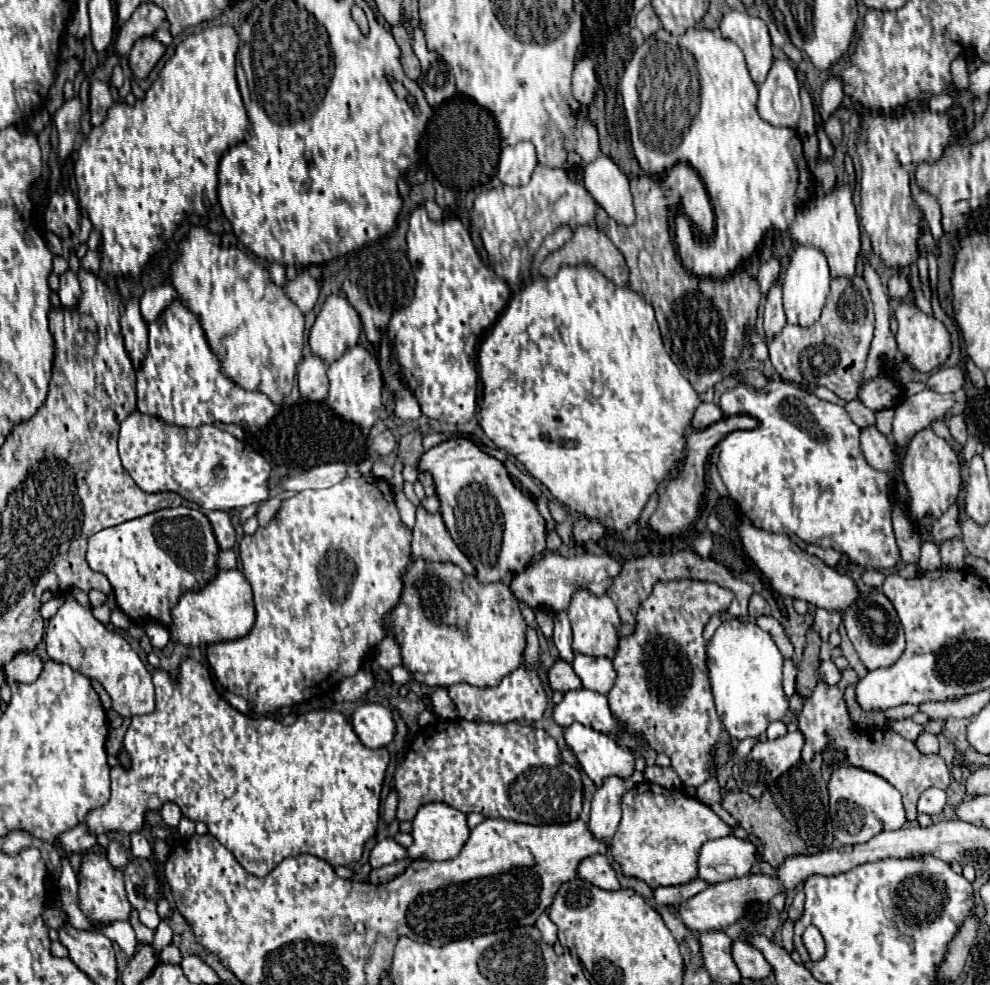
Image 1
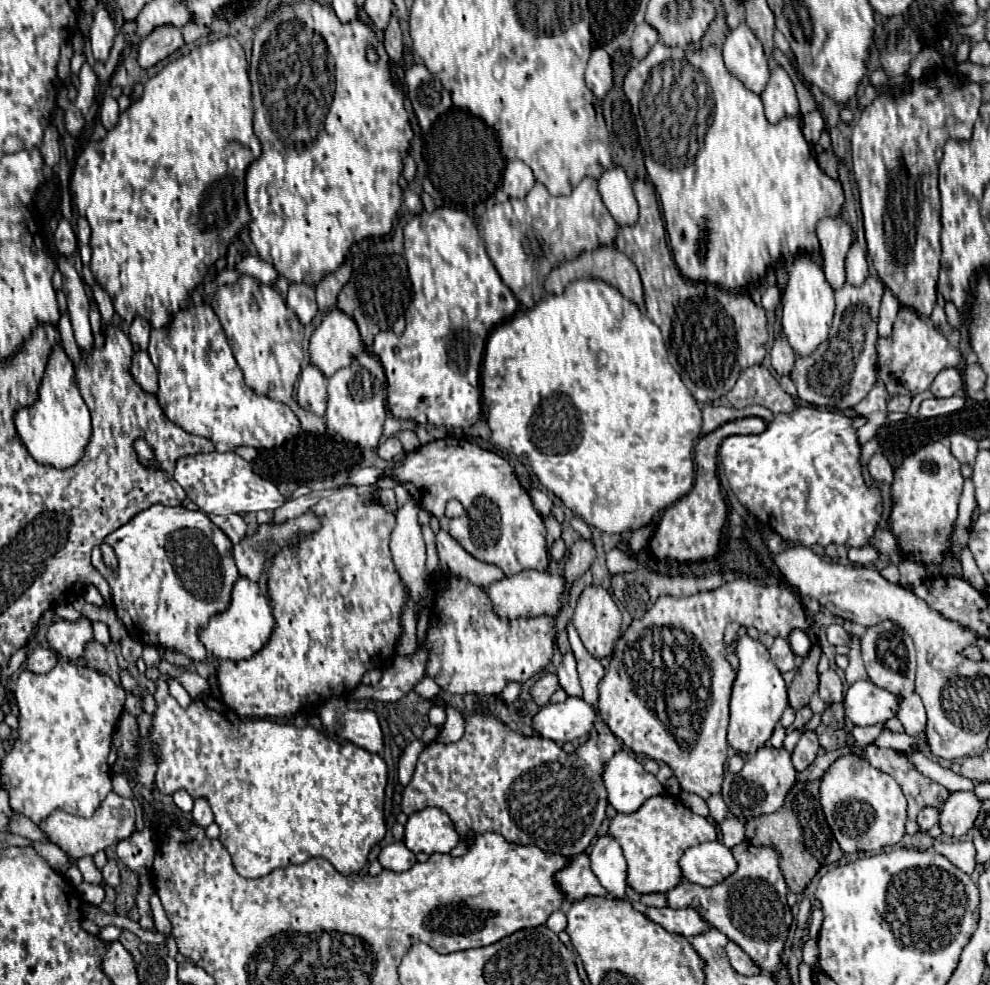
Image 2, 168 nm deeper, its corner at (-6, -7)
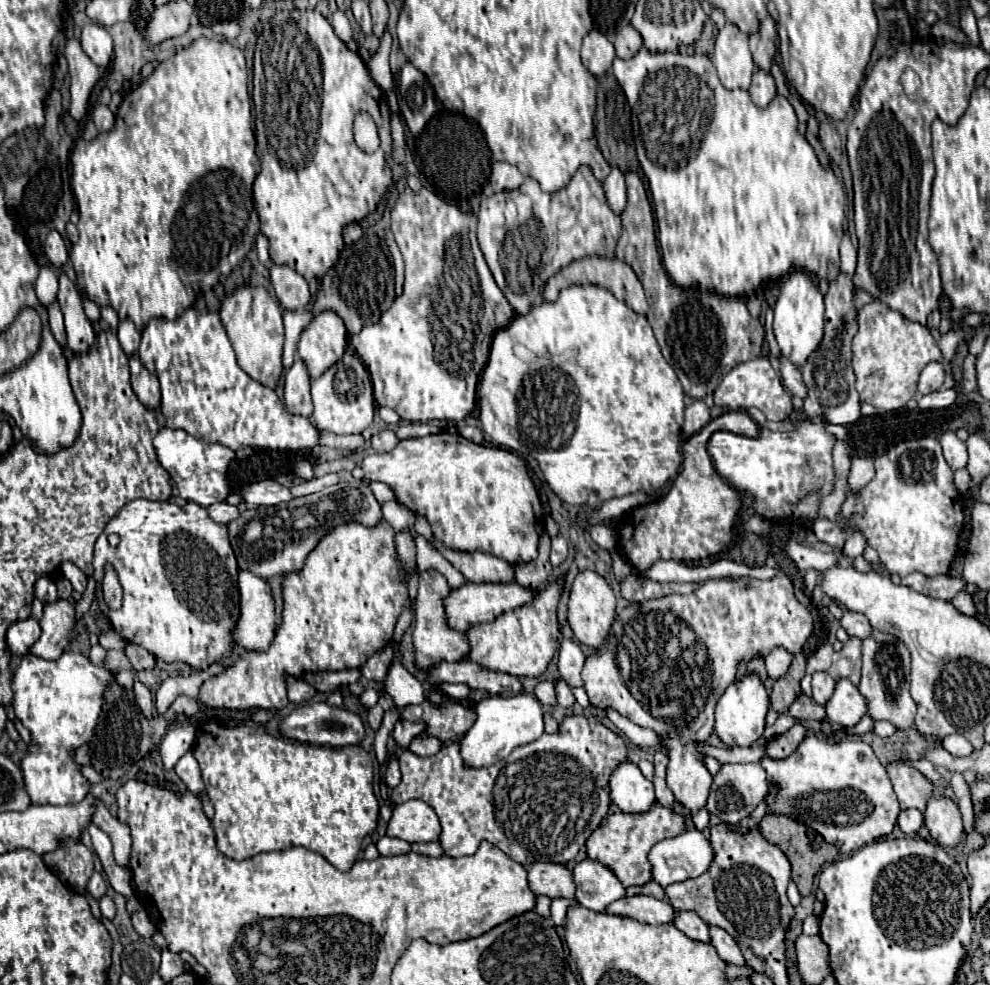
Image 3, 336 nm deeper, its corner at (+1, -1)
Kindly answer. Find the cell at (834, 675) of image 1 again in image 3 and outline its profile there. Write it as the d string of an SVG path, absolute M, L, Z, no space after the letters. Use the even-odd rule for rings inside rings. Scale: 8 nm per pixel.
M822 671L814 673L812 675L812 697L814 697L814 701L824 705L832 697L834 685L836 683L834 683L834 679L828 673L822 673Z

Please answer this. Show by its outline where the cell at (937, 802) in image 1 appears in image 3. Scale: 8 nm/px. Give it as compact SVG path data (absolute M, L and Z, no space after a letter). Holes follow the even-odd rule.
M906 809L898 815L898 827L906 835L914 835L924 823L924 815L918 809Z

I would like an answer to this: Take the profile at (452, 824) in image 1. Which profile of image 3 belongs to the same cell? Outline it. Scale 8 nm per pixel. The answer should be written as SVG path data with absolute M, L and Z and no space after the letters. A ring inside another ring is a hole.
M412 799L394 807L386 829L388 837L398 837L408 843L416 841L438 841L440 821L424 801Z

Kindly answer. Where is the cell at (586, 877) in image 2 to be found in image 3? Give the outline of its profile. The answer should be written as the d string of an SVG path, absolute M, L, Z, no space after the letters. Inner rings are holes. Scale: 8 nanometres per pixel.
M534 863L528 871L528 887L534 895L546 895L550 899L556 897L574 897L574 881L570 877L570 869L558 863Z

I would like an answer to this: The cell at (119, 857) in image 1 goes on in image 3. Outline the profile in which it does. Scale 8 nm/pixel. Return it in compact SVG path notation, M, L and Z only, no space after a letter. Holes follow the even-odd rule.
M94 873L94 875L90 877L90 881L88 881L88 893L90 893L96 901L106 895L106 881L102 879L100 873Z

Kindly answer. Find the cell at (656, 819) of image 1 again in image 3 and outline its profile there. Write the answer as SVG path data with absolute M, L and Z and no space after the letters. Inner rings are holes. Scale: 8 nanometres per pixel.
M658 803L654 805L652 811L642 813L642 815L614 813L614 815L608 815L602 821L602 825L588 837L588 841L586 841L586 857L606 865L620 879L620 883L624 887L646 885L652 879L650 877L650 865L646 865L646 853L658 841L668 839L668 837L676 837L682 831L686 831L684 817L680 817L678 813L666 809L666 807L658 805Z

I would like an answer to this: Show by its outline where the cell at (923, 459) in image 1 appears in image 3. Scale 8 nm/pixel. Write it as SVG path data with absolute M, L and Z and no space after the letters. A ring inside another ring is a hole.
M932 437L902 441L874 461L876 475L862 489L862 515L852 515L850 525L876 549L880 563L906 577L914 571L926 577L946 575L958 551L958 535L964 525L964 507L946 465L942 447Z

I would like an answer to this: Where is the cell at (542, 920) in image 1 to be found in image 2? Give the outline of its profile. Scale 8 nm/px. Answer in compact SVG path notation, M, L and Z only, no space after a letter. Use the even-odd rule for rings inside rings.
M555 911L549 915L547 919L547 927L553 931L553 933L561 933L565 929L565 913L563 911Z

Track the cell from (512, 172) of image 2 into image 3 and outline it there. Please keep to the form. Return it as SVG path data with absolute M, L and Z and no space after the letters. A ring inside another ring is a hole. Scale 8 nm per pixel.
M500 161L492 165L490 173L490 187L494 191L506 191L506 189L518 189L524 181L524 175L510 163Z

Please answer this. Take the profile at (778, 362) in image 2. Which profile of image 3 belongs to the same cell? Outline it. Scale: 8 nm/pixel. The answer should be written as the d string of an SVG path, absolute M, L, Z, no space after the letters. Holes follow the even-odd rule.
M780 357L780 373L782 373L782 381L790 389L790 393L800 397L800 399L806 399L808 389L806 389L804 381L802 381L800 369L796 365L790 365L790 361L786 361L784 357Z

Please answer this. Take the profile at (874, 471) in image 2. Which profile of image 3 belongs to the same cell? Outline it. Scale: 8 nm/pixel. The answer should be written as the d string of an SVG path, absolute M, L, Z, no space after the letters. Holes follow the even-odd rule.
M870 457L852 459L848 473L848 487L852 491L860 491L862 487L866 487L872 477L874 477L874 461Z

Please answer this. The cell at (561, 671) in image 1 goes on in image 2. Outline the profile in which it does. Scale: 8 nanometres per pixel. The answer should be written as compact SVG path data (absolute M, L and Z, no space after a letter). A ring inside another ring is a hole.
M545 673L545 675L533 685L531 695L533 695L533 699L535 699L537 705L547 705L549 699L551 699L551 695L553 695L557 689L559 689L559 679L557 679L557 675L555 675L555 673Z

